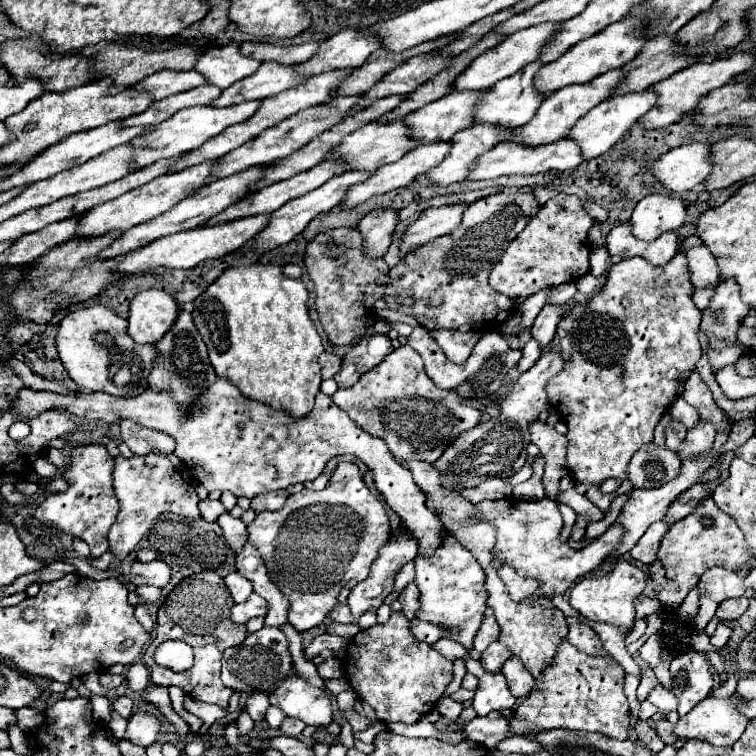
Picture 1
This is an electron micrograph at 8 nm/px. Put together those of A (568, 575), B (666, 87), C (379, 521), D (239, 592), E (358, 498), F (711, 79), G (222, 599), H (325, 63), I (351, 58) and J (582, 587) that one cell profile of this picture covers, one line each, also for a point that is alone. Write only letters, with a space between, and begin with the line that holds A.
A
B F
C E
D
G
H I
J

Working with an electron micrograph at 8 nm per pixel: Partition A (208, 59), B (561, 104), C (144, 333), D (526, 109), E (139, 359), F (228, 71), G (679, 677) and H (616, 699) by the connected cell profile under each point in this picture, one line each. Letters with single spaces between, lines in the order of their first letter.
A F
B
C
D
E
G
H

